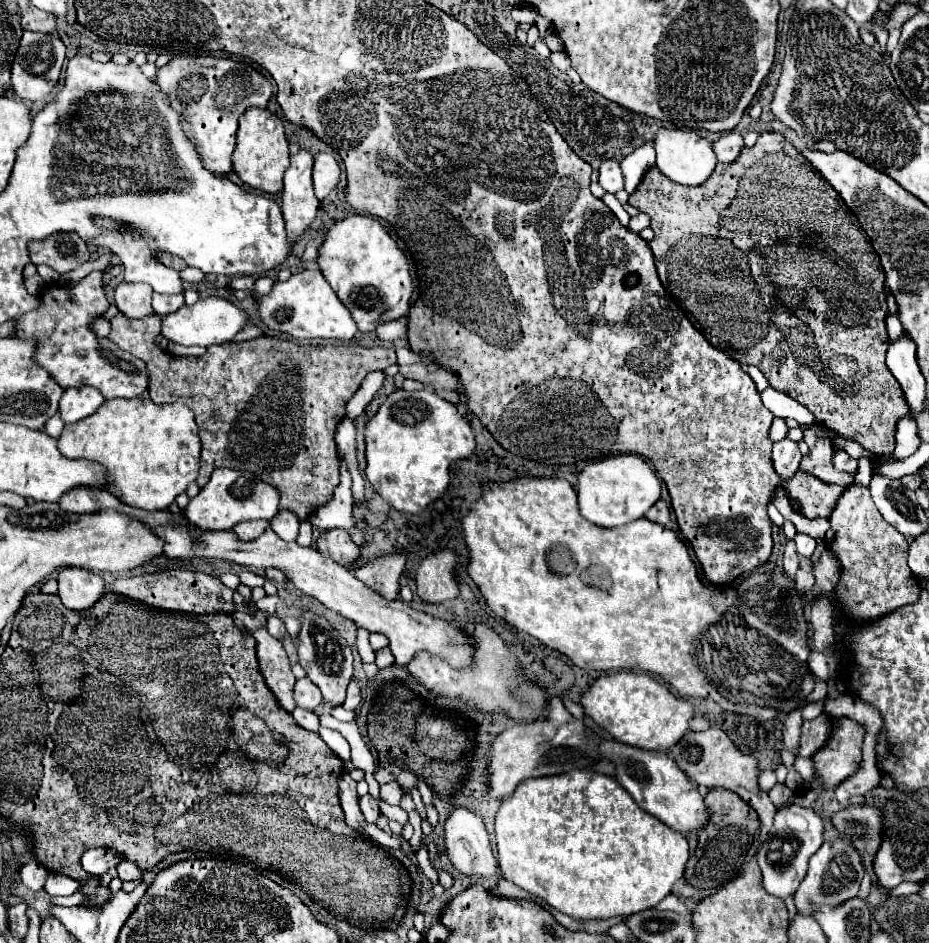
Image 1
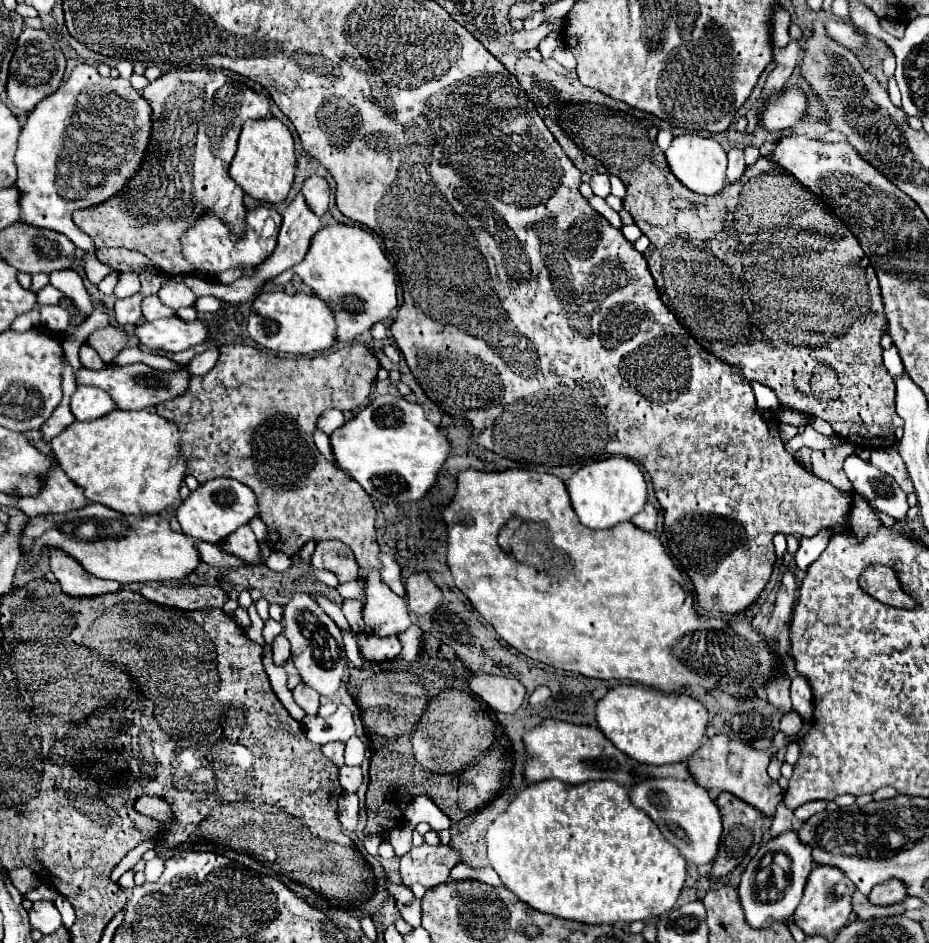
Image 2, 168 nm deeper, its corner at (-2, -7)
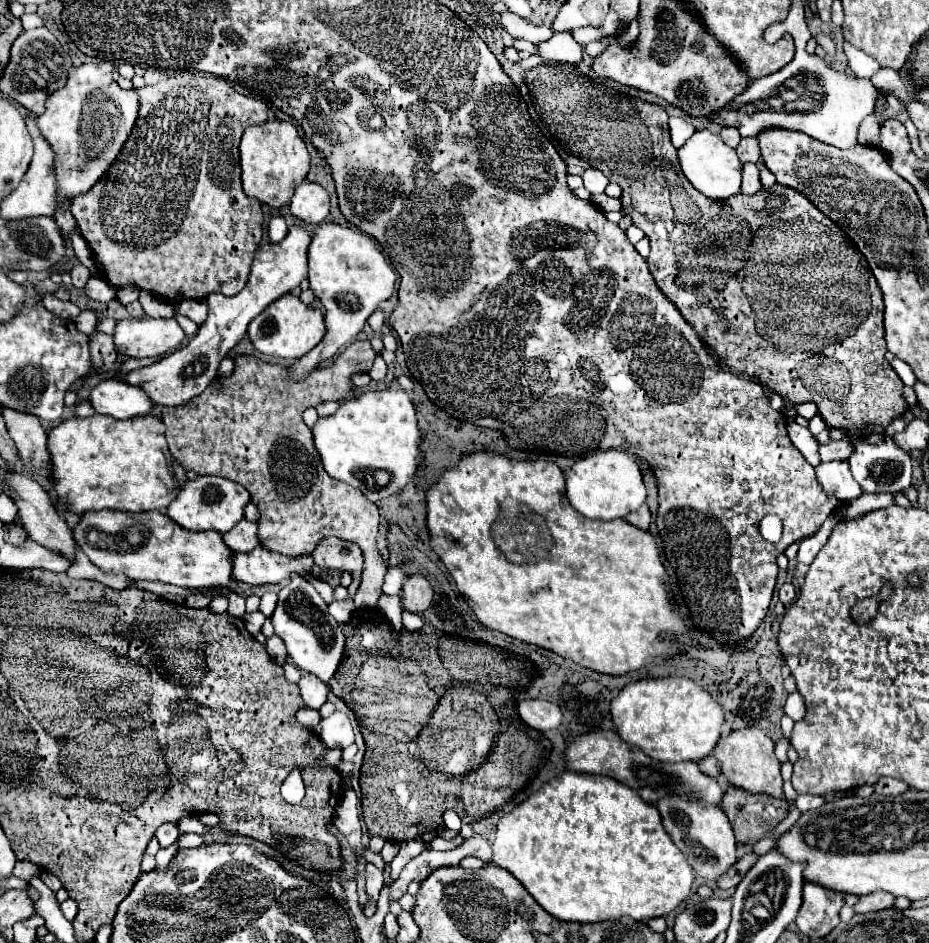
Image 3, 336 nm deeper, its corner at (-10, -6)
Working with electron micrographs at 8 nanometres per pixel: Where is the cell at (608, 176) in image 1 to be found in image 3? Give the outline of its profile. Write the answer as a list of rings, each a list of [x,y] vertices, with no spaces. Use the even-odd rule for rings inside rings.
[[[588,168],[582,174],[582,180],[584,180],[586,190],[590,190],[592,194],[602,194],[606,190],[606,186],[610,184],[610,180],[600,170],[596,170],[596,168]]]

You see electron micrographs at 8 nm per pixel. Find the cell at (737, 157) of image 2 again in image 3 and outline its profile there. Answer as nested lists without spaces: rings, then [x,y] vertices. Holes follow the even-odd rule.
[[[746,162],[742,166],[742,194],[756,194],[762,188],[758,178],[758,164]]]

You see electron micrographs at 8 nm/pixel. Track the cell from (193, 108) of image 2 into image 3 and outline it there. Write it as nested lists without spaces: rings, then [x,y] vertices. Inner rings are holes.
[[[184,71],[166,79],[162,78],[158,83],[146,85],[136,89],[136,91],[140,96],[140,116],[138,116],[136,128],[132,130],[126,146],[122,148],[118,160],[112,164],[112,168],[106,172],[106,176],[90,192],[72,200],[70,210],[80,224],[80,234],[86,238],[94,256],[102,262],[106,280],[118,288],[134,284],[134,286],[148,290],[148,292],[152,292],[160,298],[166,298],[166,300],[188,300],[188,298],[200,300],[200,298],[208,296],[210,292],[234,296],[248,282],[250,262],[254,260],[254,254],[256,254],[258,244],[262,240],[262,224],[264,224],[260,202],[246,196],[242,190],[238,146],[240,146],[240,138],[242,138],[244,128],[248,128],[252,124],[262,124],[266,120],[266,104],[262,100],[254,100],[252,96],[240,94],[238,90],[234,90],[230,86],[230,82],[226,78],[222,80],[222,78],[216,78],[212,74],[202,74],[202,72],[191,74],[189,71]]]

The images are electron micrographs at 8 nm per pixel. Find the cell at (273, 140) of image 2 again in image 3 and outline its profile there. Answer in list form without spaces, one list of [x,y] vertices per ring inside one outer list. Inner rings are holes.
[[[272,120],[244,130],[240,142],[240,166],[244,192],[260,200],[262,204],[282,208],[290,204],[296,186],[304,182],[310,170],[310,154],[294,124],[284,120]]]

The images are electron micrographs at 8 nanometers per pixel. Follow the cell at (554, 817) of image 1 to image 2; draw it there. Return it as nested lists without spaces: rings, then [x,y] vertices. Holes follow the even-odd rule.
[[[546,779],[546,781],[528,785],[524,791],[518,793],[518,797],[508,805],[508,809],[492,821],[492,825],[488,827],[488,833],[486,833],[486,847],[488,847],[488,861],[490,861],[492,869],[500,875],[502,883],[512,893],[516,893],[524,903],[528,903],[532,909],[536,909],[540,913],[548,913],[548,915],[562,917],[568,921],[578,921],[578,923],[626,925],[632,921],[660,917],[676,905],[678,895],[684,887],[684,879],[686,879],[686,861],[682,861],[682,855],[678,855],[678,849],[662,837],[660,829],[654,825],[654,821],[642,809],[638,809],[630,803],[628,789],[614,781],[588,781],[582,785],[570,785],[570,783],[562,783],[558,779]]]

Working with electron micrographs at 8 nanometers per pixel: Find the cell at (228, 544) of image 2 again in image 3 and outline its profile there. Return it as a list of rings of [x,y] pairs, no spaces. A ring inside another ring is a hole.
[[[240,520],[234,526],[234,530],[228,530],[222,538],[224,538],[226,546],[230,546],[230,550],[234,550],[234,552],[250,552],[256,546],[260,546],[258,526],[248,520]]]

